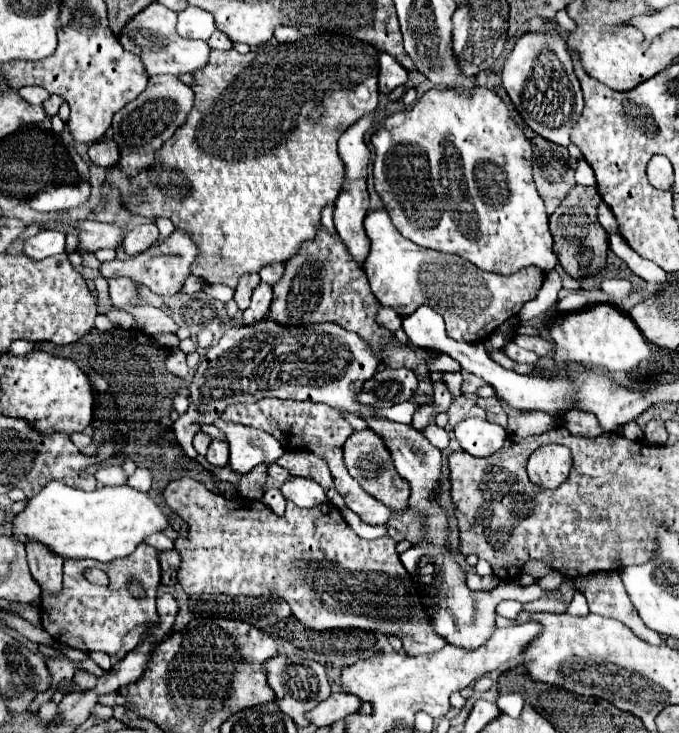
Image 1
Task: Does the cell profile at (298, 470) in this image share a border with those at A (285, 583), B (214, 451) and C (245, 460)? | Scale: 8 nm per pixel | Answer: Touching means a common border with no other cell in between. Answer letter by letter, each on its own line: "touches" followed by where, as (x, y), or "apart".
A: touches (334, 505)
B: apart
C: touches (279, 456)

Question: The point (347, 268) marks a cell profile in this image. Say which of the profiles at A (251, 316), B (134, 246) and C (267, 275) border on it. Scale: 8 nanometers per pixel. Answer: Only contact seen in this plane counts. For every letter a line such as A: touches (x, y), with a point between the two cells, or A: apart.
A: touches (271, 302)
B: apart
C: touches (281, 275)

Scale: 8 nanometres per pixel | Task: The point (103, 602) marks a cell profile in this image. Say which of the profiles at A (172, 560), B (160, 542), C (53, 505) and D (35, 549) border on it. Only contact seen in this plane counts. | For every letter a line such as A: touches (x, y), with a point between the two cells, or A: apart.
A: touches (159, 567)
B: touches (151, 546)
C: touches (102, 562)
D: touches (62, 582)

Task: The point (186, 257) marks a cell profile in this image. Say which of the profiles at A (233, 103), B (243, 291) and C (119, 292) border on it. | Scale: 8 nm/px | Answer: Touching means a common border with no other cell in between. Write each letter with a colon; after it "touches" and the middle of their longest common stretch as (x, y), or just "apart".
A: touches (194, 243)
B: apart
C: touches (126, 277)

